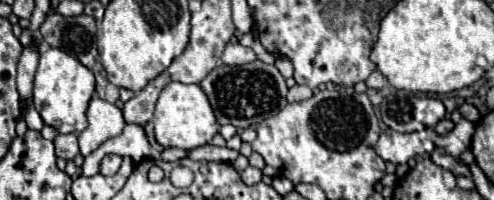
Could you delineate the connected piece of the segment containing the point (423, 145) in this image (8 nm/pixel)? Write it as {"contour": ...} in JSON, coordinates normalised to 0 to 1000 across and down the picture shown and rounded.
{"contour":[[[862,640],[850,660],[798,660],[798,650],[777,650],[765,720],[761,760],[773,800],[794,810],[794,820],[822,820],[826,800],[850,780],[850,770],[872,765],[883,735],[870,690],[870,650]]]}

